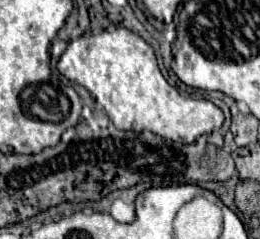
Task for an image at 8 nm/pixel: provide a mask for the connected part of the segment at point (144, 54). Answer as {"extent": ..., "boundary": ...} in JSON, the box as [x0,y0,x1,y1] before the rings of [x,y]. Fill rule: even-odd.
{"extent":[57,28,225,144],"boundary":[[[127,28],[71,40],[57,68],[71,82],[85,86],[119,130],[151,130],[161,138],[193,144],[201,134],[219,130],[225,120],[221,108],[213,102],[183,98],[171,84],[167,84],[157,66],[153,48]]]}

